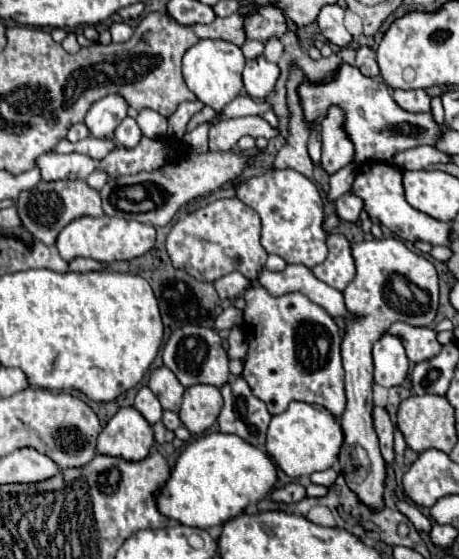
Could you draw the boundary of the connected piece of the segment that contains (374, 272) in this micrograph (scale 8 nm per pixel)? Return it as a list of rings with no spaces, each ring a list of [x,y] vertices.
[[[369,239],[353,245],[353,259],[357,265],[357,277],[343,291],[345,305],[353,313],[347,323],[347,333],[341,343],[343,369],[345,369],[345,397],[347,407],[341,415],[341,427],[345,433],[345,453],[353,445],[361,445],[369,457],[367,477],[355,479],[353,469],[347,467],[347,485],[365,501],[365,505],[381,505],[383,501],[383,481],[385,481],[385,461],[379,451],[379,441],[373,429],[373,343],[389,329],[395,321],[405,321],[415,327],[431,327],[439,307],[439,275],[429,259],[413,253],[399,239]]]

